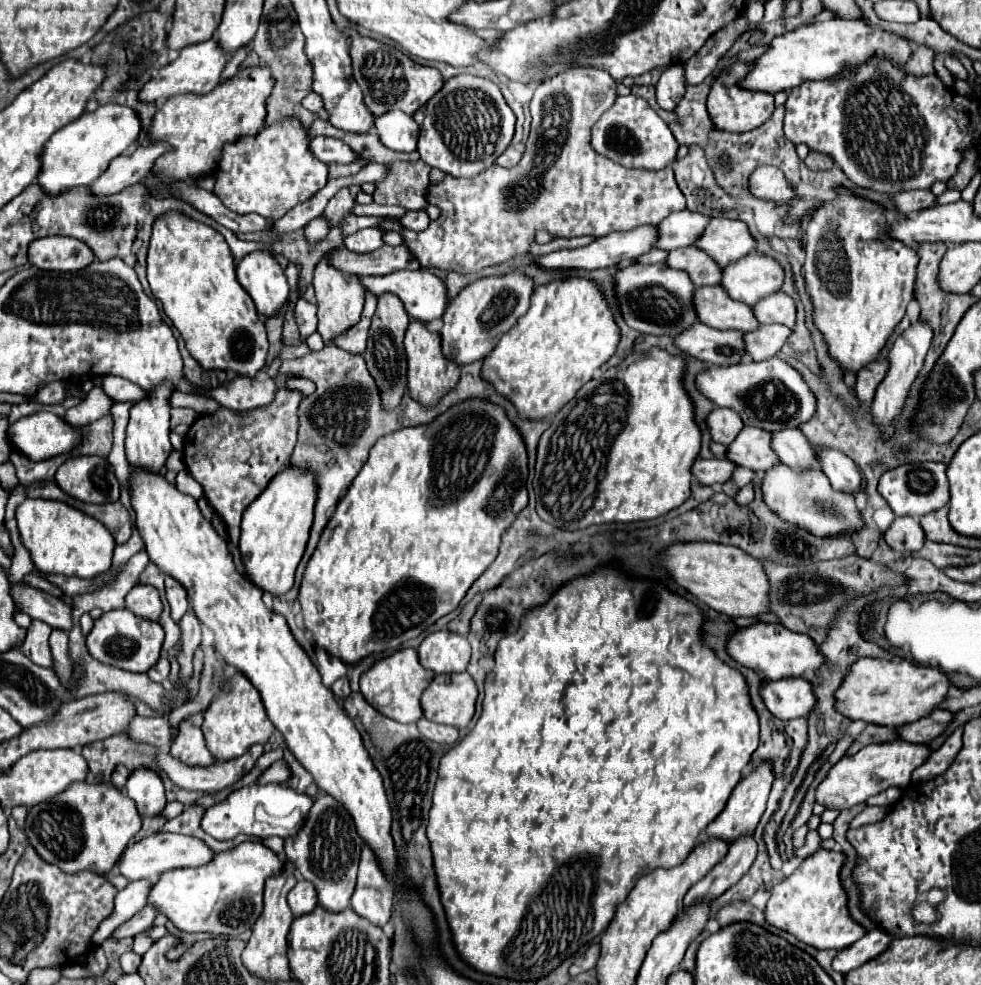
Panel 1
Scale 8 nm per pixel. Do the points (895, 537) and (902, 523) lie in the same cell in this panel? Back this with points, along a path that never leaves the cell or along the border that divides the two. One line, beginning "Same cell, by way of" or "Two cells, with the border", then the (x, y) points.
Same cell, by way of (898, 530)

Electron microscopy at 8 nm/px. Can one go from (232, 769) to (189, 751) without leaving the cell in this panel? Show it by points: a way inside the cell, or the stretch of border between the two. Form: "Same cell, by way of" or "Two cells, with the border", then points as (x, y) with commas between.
Two cells, with the border (170, 751), (170, 754), (172, 754), (174, 758), (177, 758), (179, 761), (185, 762), (187, 765), (207, 766), (210, 764), (215, 764), (216, 760)

